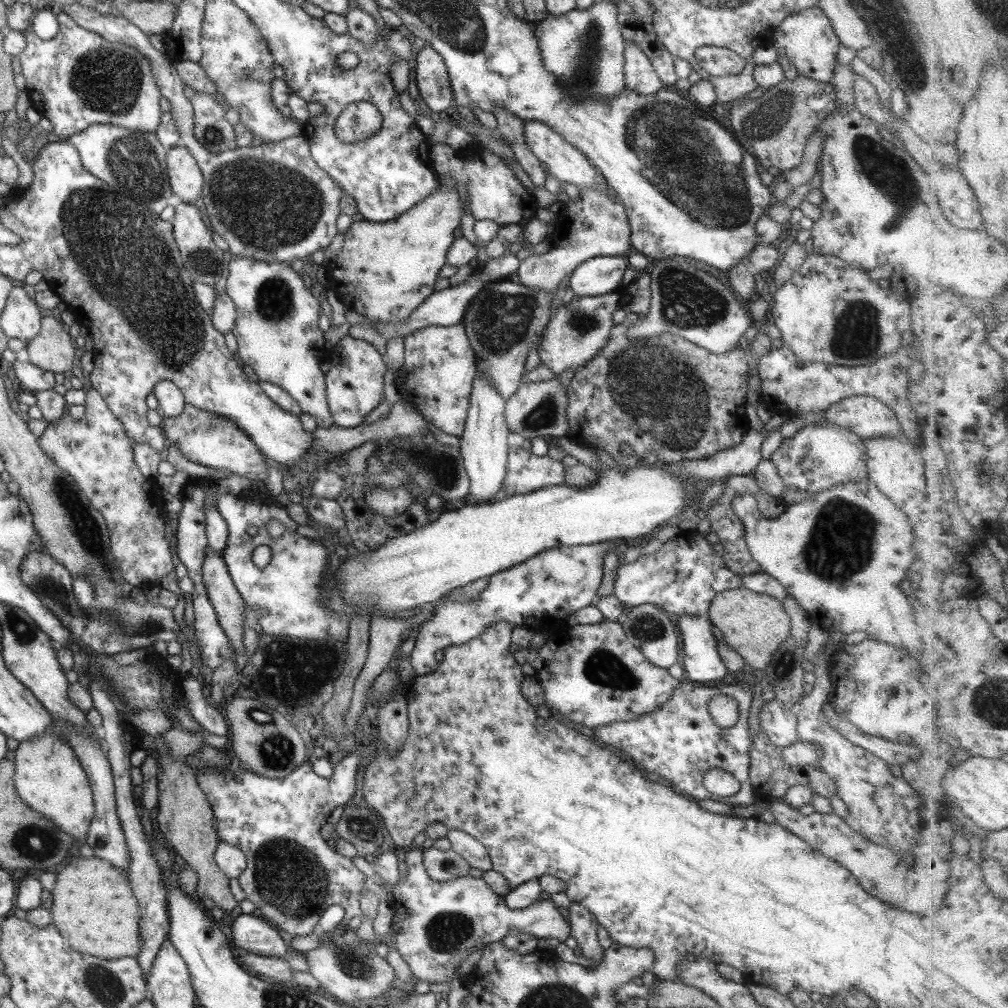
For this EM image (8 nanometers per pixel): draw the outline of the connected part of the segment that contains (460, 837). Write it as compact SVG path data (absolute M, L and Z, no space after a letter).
M449 830L446 837L451 842L451 849L468 862L471 868L476 868L482 872L492 870L493 864L485 846L462 830Z

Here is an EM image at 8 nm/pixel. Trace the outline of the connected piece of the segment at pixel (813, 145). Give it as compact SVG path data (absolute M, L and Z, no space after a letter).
M815 130L815 132L809 136L801 164L791 170L782 172L785 183L790 184L793 189L798 189L799 186L809 183L811 179L819 173L823 138L825 138L825 135Z

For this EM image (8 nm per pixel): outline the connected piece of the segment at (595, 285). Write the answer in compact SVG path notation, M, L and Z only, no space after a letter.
M598 256L576 267L568 281L575 296L614 293L622 287L622 277L626 268L625 256Z

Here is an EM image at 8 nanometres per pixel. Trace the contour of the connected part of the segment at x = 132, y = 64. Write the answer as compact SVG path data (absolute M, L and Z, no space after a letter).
M61 11L57 14L59 31L50 40L42 40L31 28L24 32L26 48L22 50L19 60L21 73L26 78L26 88L31 106L42 117L48 118L54 127L54 133L66 138L86 131L94 124L110 124L129 131L156 132L163 116L160 109L162 92L152 76L152 64L142 52L122 42L110 42L102 36L90 32Z

